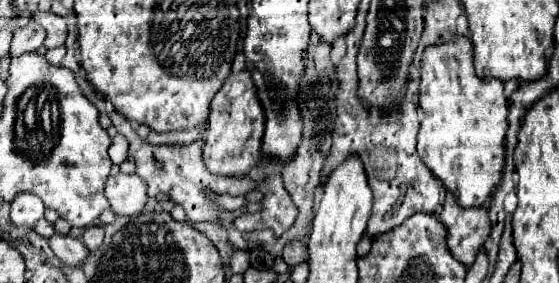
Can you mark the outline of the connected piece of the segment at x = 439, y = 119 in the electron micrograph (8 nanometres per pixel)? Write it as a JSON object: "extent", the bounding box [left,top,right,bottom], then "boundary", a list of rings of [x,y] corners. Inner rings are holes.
{"extent":[418,36,508,208],"boundary":[[[452,36],[448,42],[442,42],[438,46],[428,46],[424,50],[422,56],[422,78],[420,78],[420,108],[422,108],[422,124],[420,124],[420,132],[418,132],[418,154],[424,160],[424,164],[432,170],[432,174],[446,186],[446,190],[450,190],[456,198],[456,202],[464,208],[472,208],[472,206],[484,206],[486,200],[494,194],[496,186],[502,182],[502,174],[504,174],[504,164],[506,164],[506,154],[504,154],[504,142],[506,142],[506,130],[508,130],[508,102],[504,98],[504,84],[500,80],[490,80],[484,82],[482,78],[476,76],[474,72],[474,62],[472,62],[472,42],[466,36]]]}

